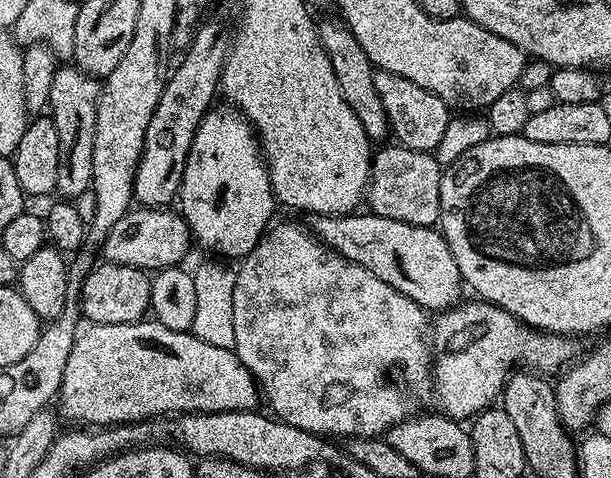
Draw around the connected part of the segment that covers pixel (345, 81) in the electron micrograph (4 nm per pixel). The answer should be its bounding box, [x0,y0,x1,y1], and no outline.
[317,18,390,141]

